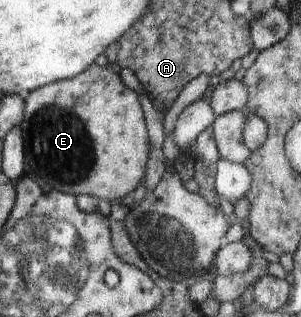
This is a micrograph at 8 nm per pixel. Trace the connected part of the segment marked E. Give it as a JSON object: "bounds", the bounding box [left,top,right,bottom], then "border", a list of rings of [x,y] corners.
{"bounds":[20,64,149,206],"border":[[[91,64],[84,73],[80,73],[73,79],[64,79],[44,85],[37,90],[30,91],[29,96],[24,99],[24,114],[20,121],[21,131],[23,133],[23,147],[25,148],[25,163],[29,165],[31,173],[41,177],[49,187],[57,189],[57,191],[65,191],[65,193],[73,193],[74,196],[81,194],[95,196],[106,206],[111,202],[126,197],[131,191],[145,178],[145,168],[149,157],[149,135],[145,126],[145,117],[143,117],[143,109],[139,103],[138,93],[123,84],[119,73],[115,73],[106,66],[98,66]]]}

